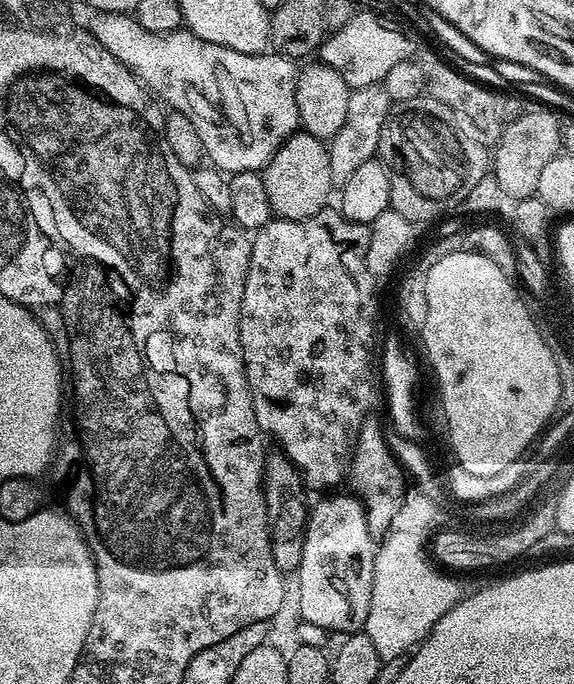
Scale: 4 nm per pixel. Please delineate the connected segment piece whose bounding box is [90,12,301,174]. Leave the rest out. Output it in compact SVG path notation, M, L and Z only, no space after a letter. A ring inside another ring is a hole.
M102 12L92 17L90 31L93 38L107 52L114 54L114 58L121 60L161 101L168 100L167 107L171 111L186 114L186 118L194 122L194 130L198 130L198 138L202 138L205 157L220 172L260 172L280 149L284 139L301 127L296 101L298 68L292 65L295 63L289 57L242 54L238 50L206 42L187 30L158 34L146 30L125 13Z

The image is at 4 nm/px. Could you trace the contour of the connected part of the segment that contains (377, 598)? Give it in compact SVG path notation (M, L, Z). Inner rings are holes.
M392 536L387 548L376 548L370 614L363 631L368 633L370 642L374 642L374 650L378 650L381 661L399 661L405 654L411 653L421 640L427 638L433 620L441 618L450 609L452 600L461 594L462 584L457 580L453 577L440 579L428 568L421 557L421 543L417 536Z

